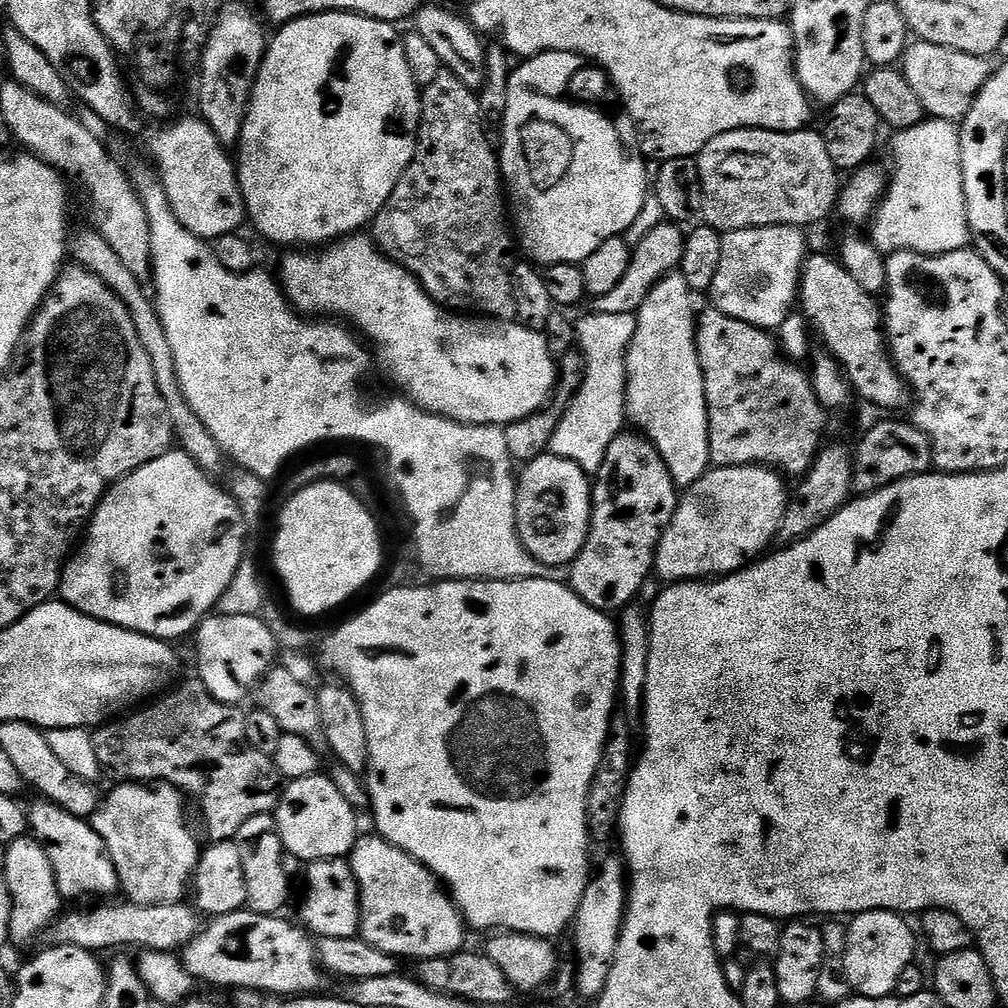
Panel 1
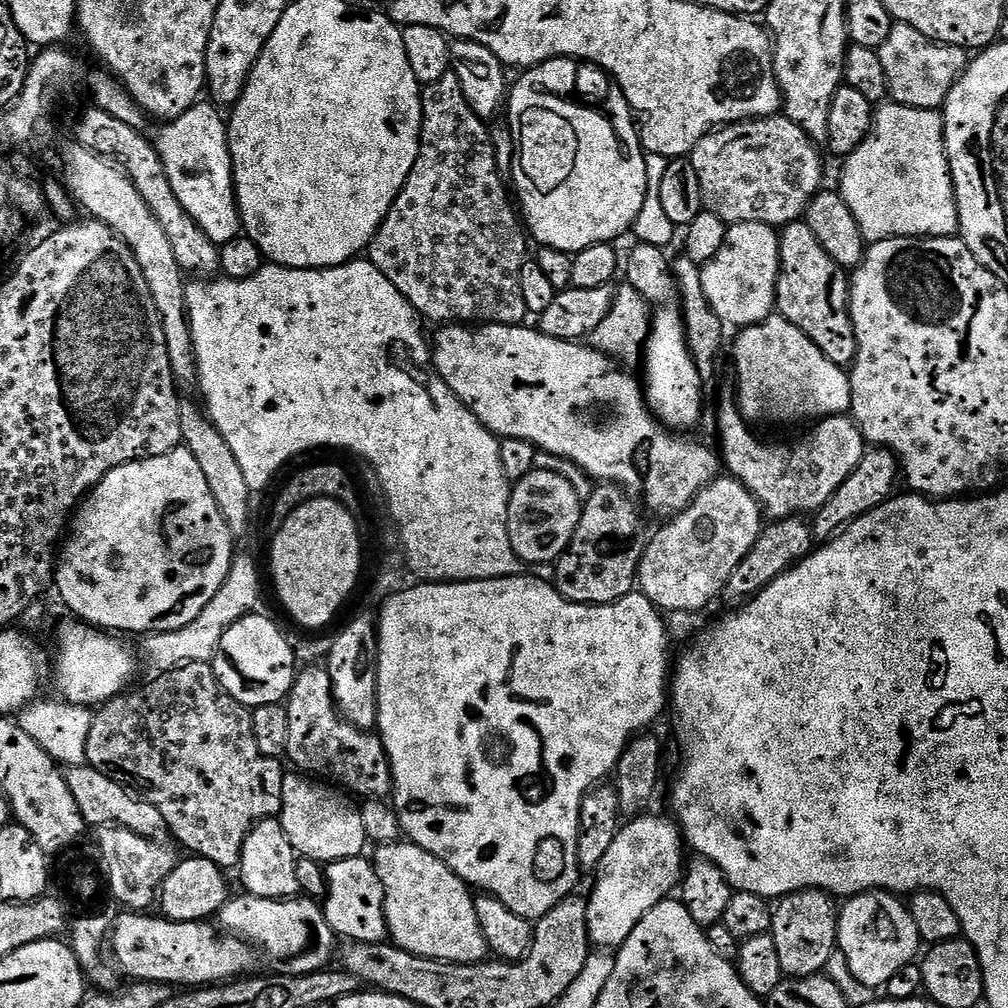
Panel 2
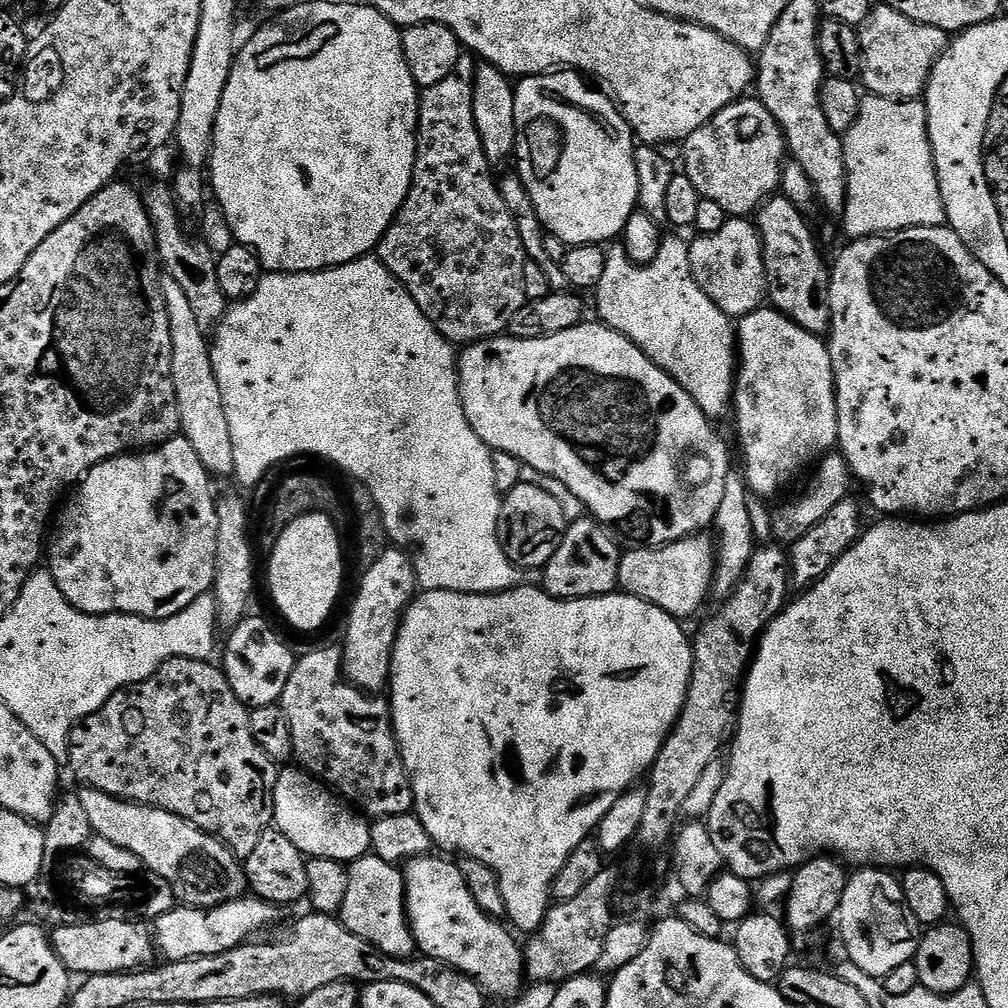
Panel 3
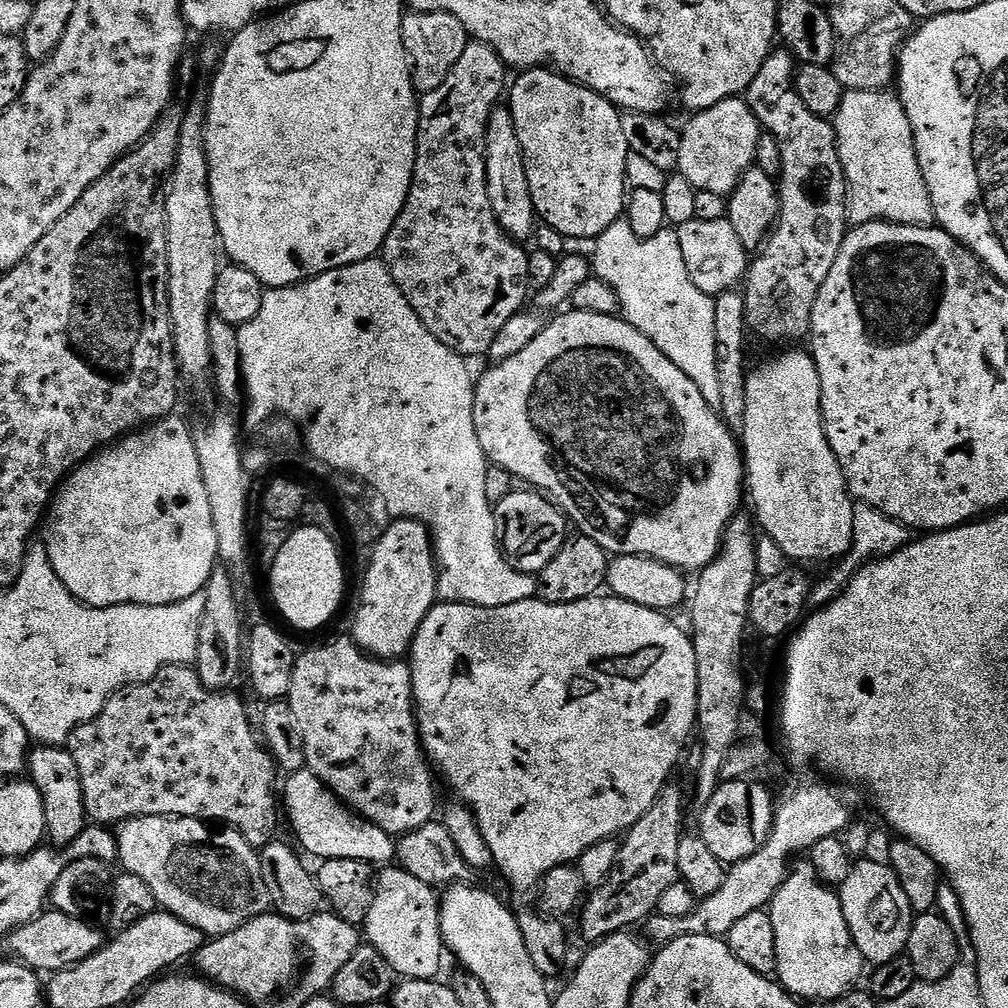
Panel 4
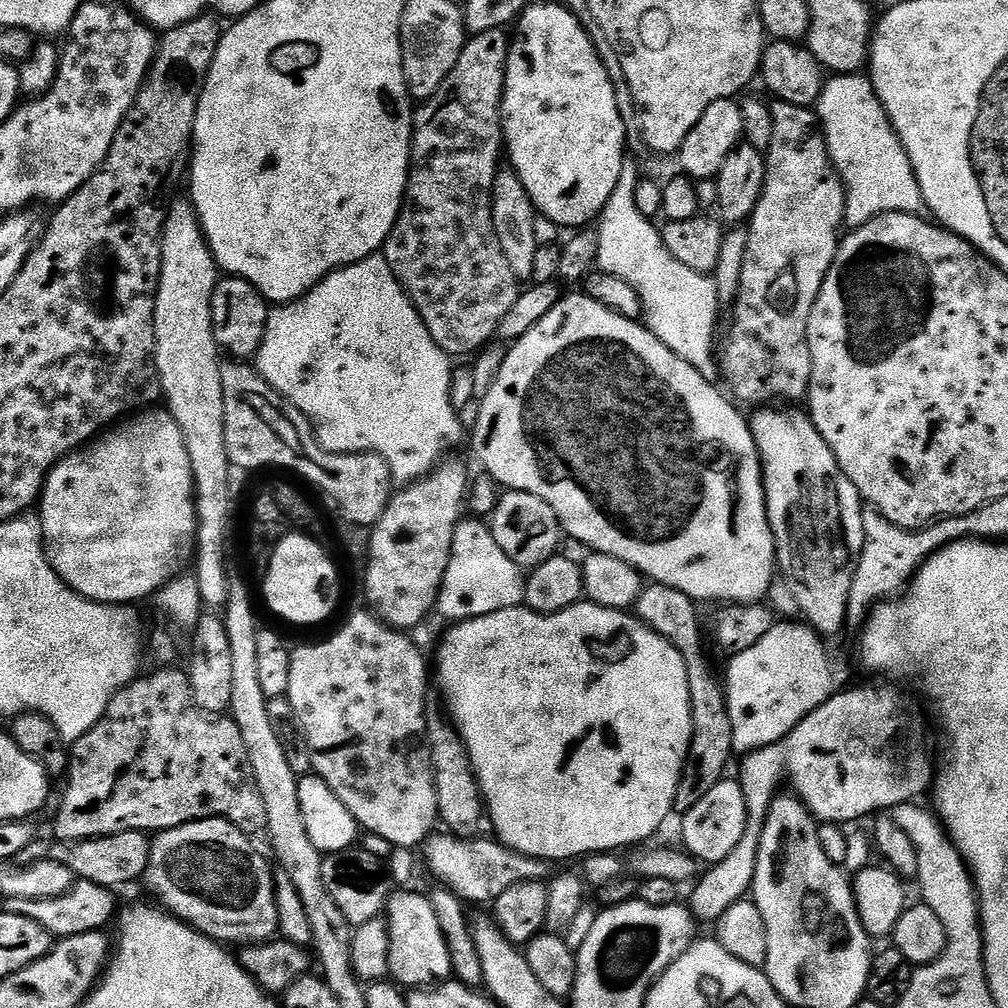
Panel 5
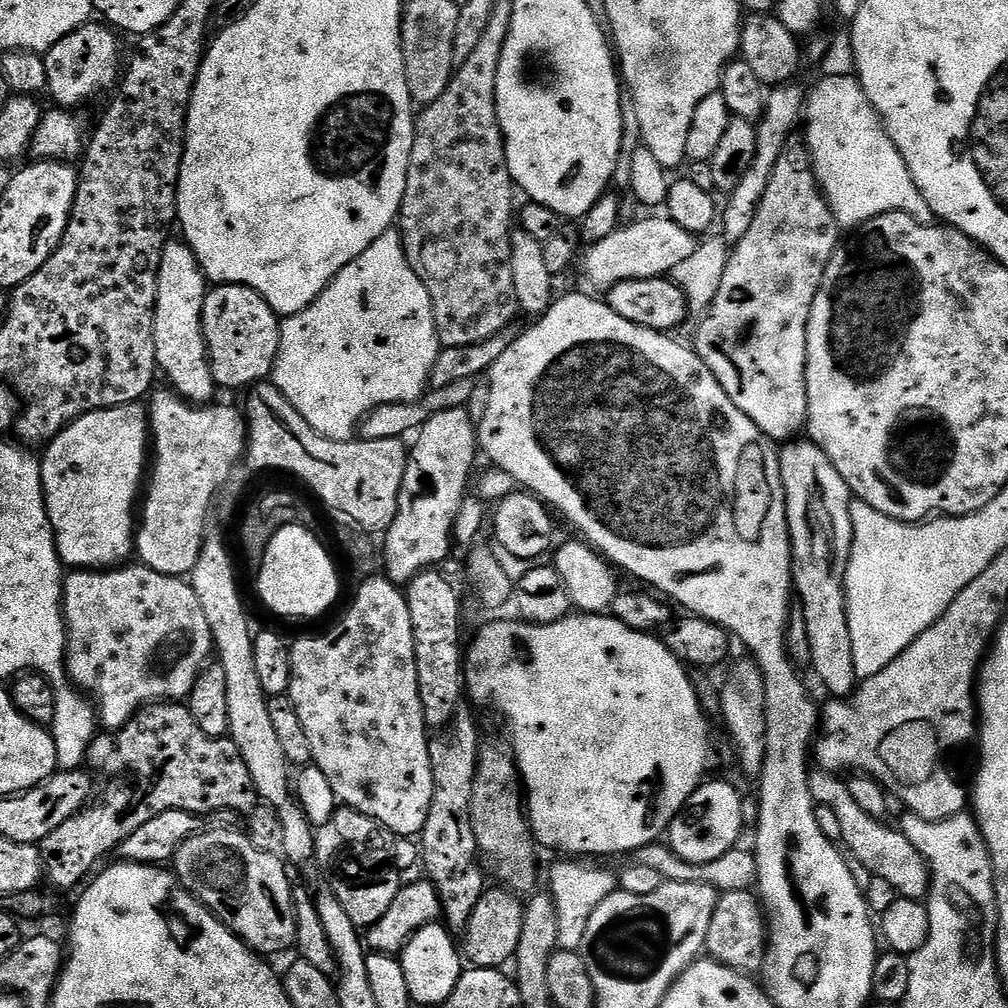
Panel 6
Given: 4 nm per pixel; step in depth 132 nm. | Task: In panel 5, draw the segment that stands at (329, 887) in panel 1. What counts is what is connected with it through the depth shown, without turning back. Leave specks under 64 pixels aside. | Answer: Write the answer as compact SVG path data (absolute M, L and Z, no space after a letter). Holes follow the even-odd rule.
M396 890L388 898L386 919L390 934L390 976L408 990L424 990L447 981L452 976L446 938L434 918L427 895L422 891Z

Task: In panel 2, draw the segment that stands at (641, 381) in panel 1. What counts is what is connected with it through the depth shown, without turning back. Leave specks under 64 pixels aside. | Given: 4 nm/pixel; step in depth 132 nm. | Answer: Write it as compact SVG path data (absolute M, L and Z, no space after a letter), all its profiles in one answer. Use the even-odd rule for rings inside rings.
M633 243L632 253L626 256L627 287L638 290L650 306L648 341L644 344L642 387L648 410L669 431L683 432L695 426L704 412L705 381L701 380L692 351L688 349L688 329L684 326L684 309L673 265L668 264L665 249Z

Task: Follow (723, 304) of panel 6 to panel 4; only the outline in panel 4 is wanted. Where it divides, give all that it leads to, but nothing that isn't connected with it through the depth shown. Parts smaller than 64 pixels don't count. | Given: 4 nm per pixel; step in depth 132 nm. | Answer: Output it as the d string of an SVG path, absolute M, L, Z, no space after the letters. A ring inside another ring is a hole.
M774 50L766 62L762 62L762 70L758 70L746 93L750 110L758 118L761 129L777 140L778 150L781 151L781 172L778 179L780 218L768 239L763 241L758 255L751 261L742 291L751 335L768 344L784 344L780 346L795 345L792 344L795 340L803 336L805 339L811 333L812 311L818 290L822 282L826 282L826 274L830 274L830 266L834 266L838 250L850 231L848 179L844 177L838 154L836 129L829 121L818 118L818 114L812 113L806 107L806 102L802 102L796 89L797 71L798 64L791 52Z

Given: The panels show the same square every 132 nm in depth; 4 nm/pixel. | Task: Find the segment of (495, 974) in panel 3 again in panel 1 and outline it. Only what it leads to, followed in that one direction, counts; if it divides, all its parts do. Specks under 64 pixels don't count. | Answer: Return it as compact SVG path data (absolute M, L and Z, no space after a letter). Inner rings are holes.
M361 835L350 853L360 905L359 938L388 956L413 956L416 962L461 951L466 925L441 881L398 846L371 835Z

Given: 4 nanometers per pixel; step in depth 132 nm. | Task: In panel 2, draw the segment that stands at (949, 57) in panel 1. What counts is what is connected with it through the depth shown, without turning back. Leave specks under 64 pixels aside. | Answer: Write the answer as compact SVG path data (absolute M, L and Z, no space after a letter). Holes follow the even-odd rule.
M893 23L890 38L879 48L882 58L882 71L886 74L888 95L897 104L911 108L931 108L940 110L960 75L970 63L969 49L940 44L926 38L909 24Z

